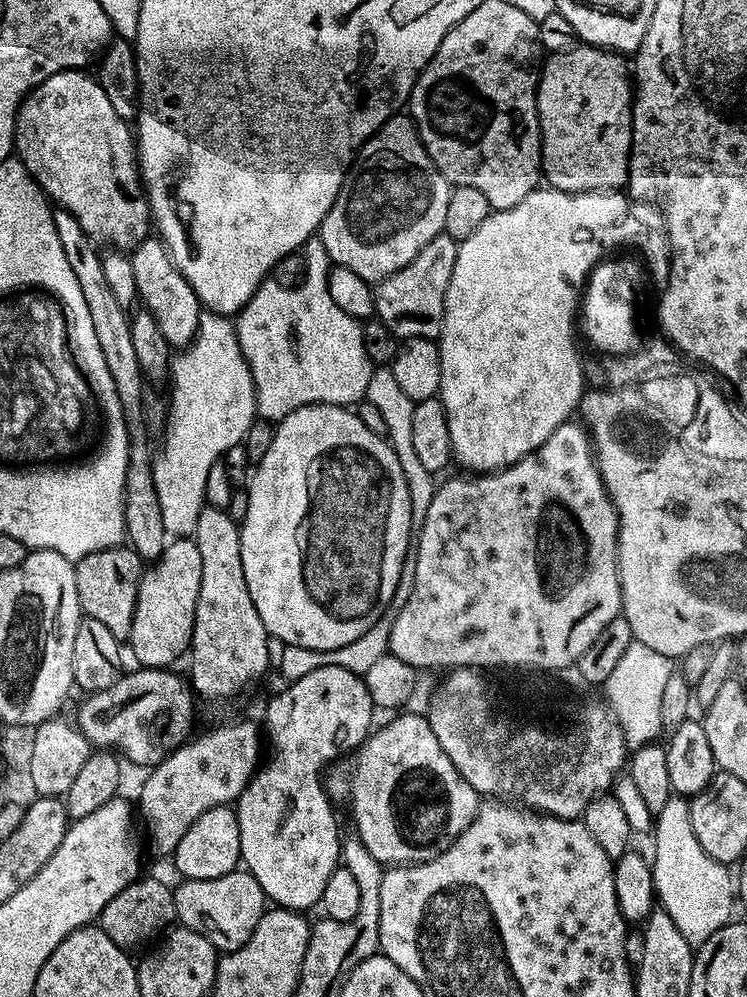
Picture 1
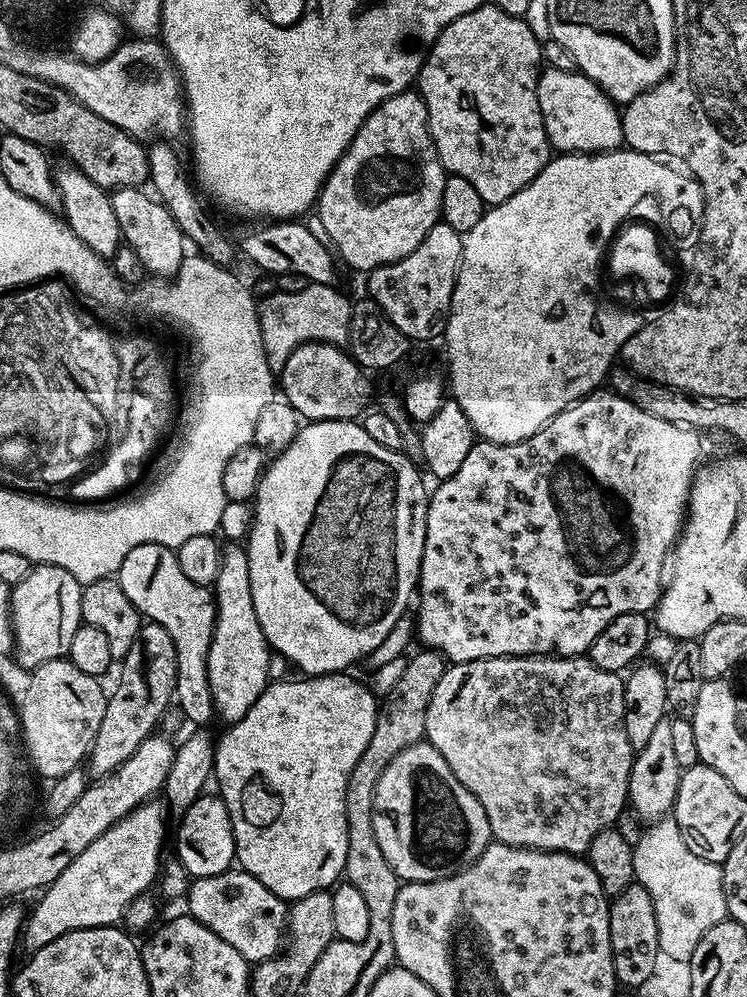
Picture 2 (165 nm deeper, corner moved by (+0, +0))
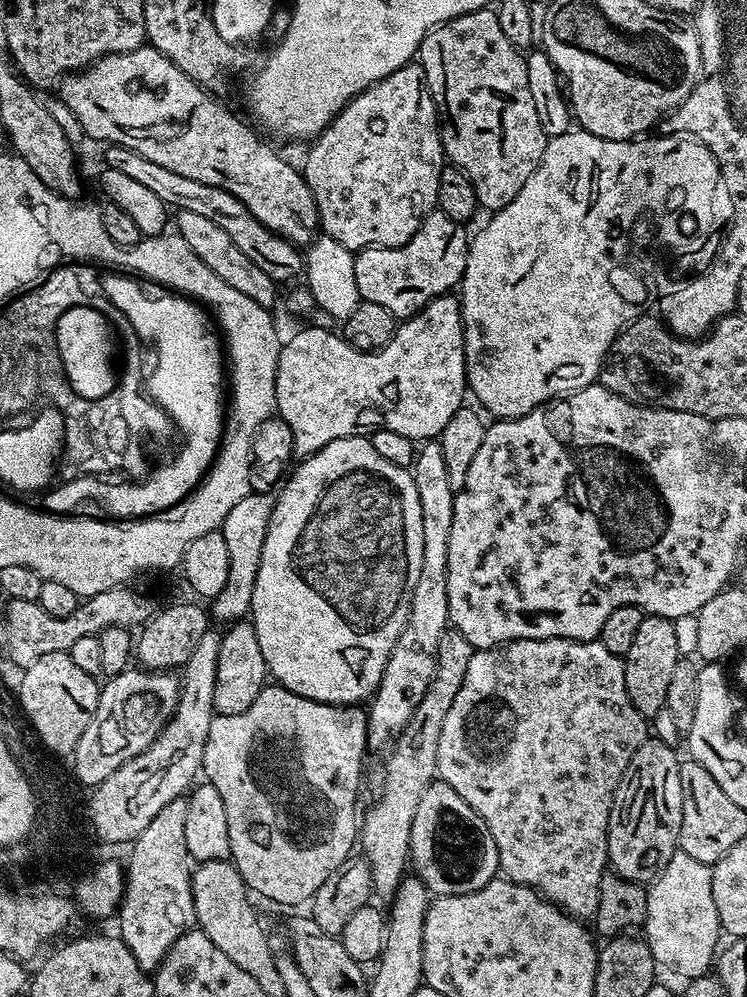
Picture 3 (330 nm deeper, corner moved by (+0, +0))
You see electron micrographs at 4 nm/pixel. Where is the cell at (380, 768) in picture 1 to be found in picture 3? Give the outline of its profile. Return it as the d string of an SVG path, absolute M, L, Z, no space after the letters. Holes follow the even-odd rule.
M434 782L422 794L418 808L414 810L414 822L410 826L408 847L410 868L414 875L436 896L457 896L482 890L500 872L498 850L486 822L450 790L443 782Z

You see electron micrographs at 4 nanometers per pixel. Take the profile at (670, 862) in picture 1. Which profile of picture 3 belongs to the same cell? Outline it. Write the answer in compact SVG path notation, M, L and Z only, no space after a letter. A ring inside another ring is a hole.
M677 850L670 858L670 862L666 862L663 870L656 875L656 879L647 885L647 890L646 918L642 925L642 932L656 963L670 966L671 969L684 974L688 980L697 980L700 976L709 975L718 956L716 943L719 942L720 936L722 937L718 906L714 906L711 867L698 862L698 858L690 858L690 854Z

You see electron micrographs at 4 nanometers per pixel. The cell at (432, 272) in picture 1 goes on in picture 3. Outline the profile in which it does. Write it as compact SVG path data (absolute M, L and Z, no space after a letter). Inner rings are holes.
M433 210L418 226L418 230L406 242L397 248L362 248L355 253L355 281L358 282L358 294L361 300L378 302L378 306L386 306L390 314L398 318L407 318L421 312L434 298L451 293L459 285L466 270L466 258L470 243L469 233L464 233L465 225L459 220L450 218L445 212Z

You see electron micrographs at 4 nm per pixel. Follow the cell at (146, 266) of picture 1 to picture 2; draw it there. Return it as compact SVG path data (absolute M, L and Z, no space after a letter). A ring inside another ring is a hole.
M124 187L117 188L111 193L112 205L114 206L114 212L118 216L118 222L121 230L124 234L123 241L138 254L138 258L142 259L145 273L148 273L151 277L157 279L171 279L175 277L177 271L179 271L182 261L186 255L186 239L181 232L177 222L175 222L170 211L165 205L156 199L153 195L149 196L142 192L143 189L139 187Z

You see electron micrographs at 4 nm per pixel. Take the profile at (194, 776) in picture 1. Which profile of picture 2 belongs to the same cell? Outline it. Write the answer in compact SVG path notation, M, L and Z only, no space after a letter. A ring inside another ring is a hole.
M153 798L94 838L94 842L58 874L55 882L43 889L41 896L44 897L37 902L36 909L27 913L22 929L23 947L25 944L28 950L41 948L70 930L119 925L130 904L147 893L161 875L160 855L168 832L164 812L165 805Z

